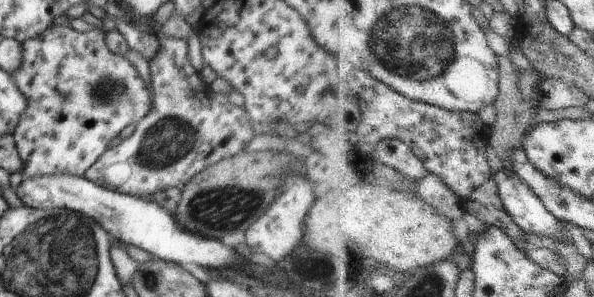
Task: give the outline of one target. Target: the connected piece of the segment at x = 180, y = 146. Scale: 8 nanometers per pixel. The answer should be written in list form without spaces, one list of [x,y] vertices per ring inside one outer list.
[[[159,34],[158,41],[160,49],[148,60],[153,86],[152,107],[136,124],[135,131],[129,138],[106,150],[83,174],[87,180],[99,186],[132,197],[151,197],[157,190],[165,191],[171,186],[183,189],[198,172],[221,159],[243,152],[245,145],[256,135],[244,106],[235,105],[227,94],[211,90],[211,85],[207,85],[207,82],[200,78],[199,70],[195,70],[195,66],[192,66],[187,58],[187,39]]]

